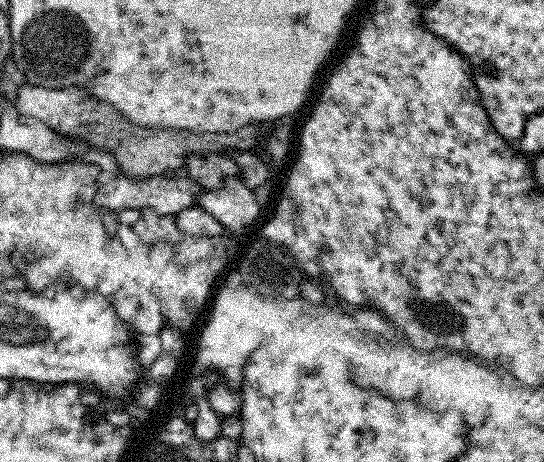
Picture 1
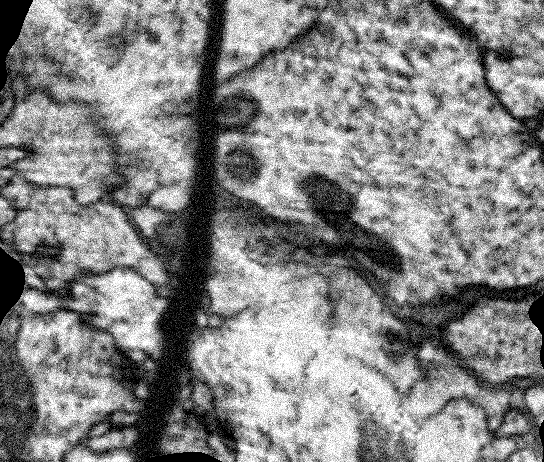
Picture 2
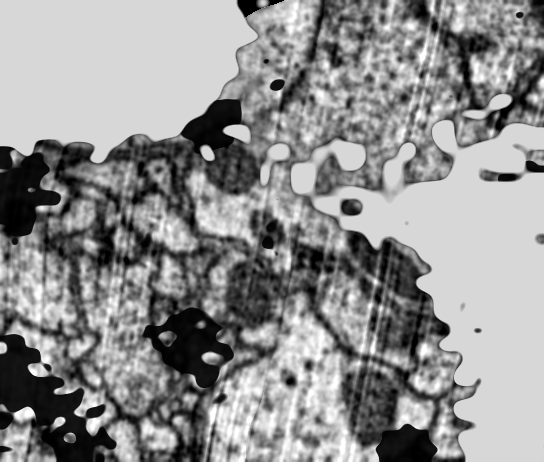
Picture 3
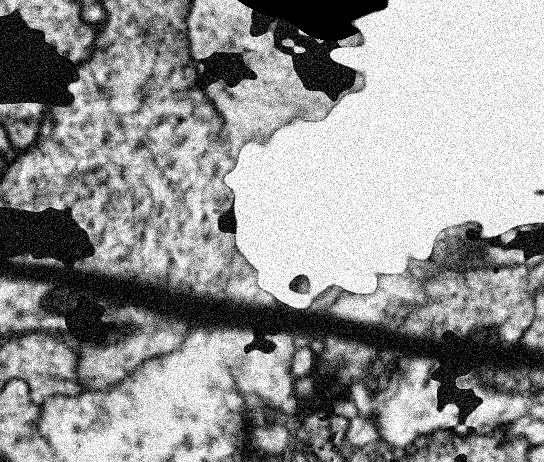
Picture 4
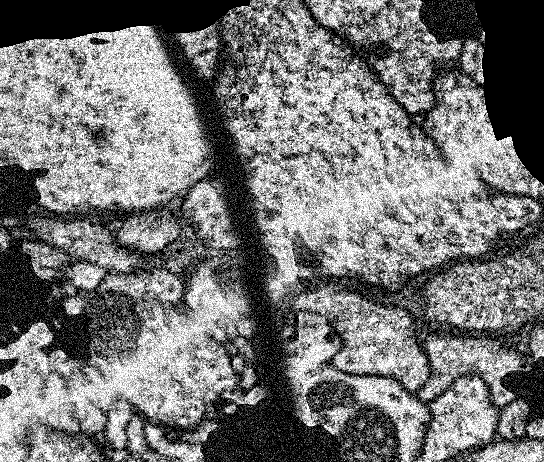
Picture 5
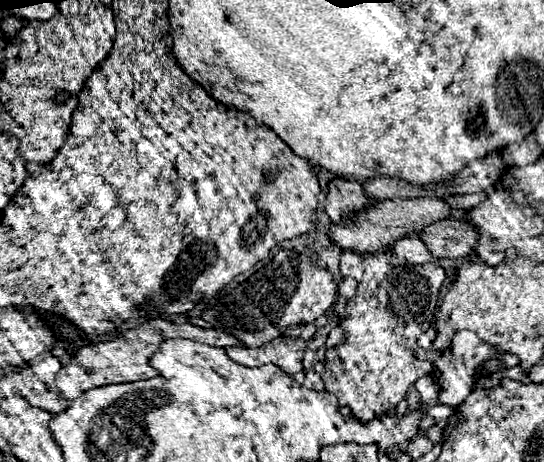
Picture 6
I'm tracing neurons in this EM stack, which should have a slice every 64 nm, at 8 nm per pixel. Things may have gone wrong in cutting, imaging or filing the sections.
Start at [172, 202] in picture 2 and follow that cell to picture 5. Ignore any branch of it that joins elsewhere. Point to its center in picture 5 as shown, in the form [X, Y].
[87, 278]

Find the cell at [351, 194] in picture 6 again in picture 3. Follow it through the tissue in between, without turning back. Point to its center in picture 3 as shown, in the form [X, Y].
[159, 169]

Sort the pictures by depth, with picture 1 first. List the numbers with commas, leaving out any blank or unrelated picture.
1, 4, 3, 2, 6, 5

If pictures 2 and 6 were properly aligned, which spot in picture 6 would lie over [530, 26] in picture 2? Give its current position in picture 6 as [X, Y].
[35, 66]

